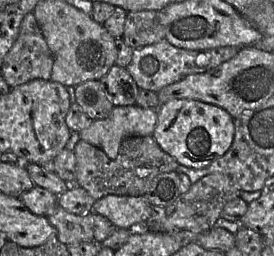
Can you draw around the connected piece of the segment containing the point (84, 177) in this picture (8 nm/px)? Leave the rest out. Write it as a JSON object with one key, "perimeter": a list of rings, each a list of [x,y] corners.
{"perimeter":[[[153,135],[126,138],[115,159],[82,139],[77,142],[73,152],[76,157],[75,185],[85,189],[95,200],[107,195],[143,196],[157,175],[176,171],[179,165],[174,157],[159,146]]]}

